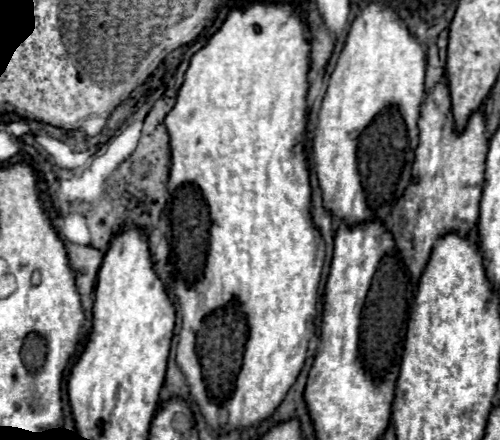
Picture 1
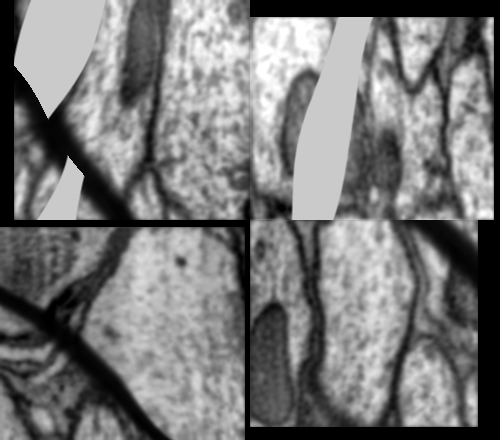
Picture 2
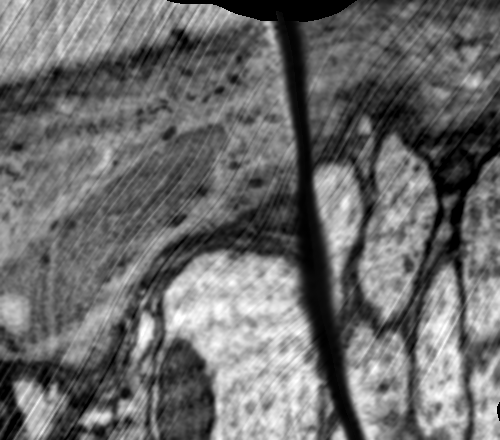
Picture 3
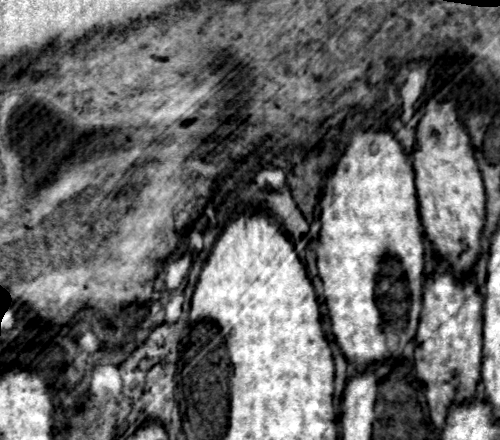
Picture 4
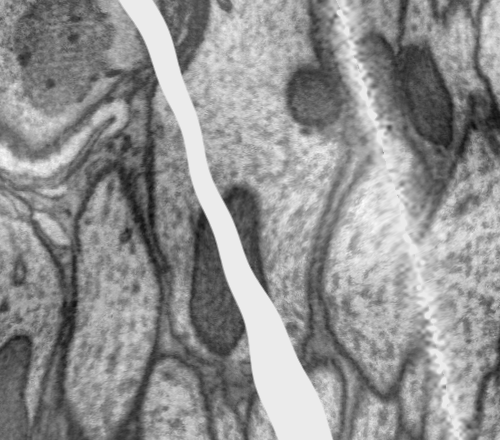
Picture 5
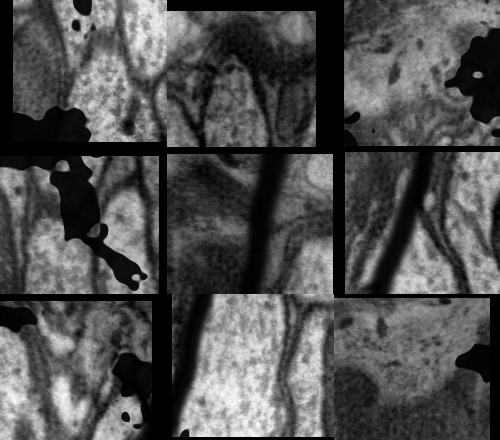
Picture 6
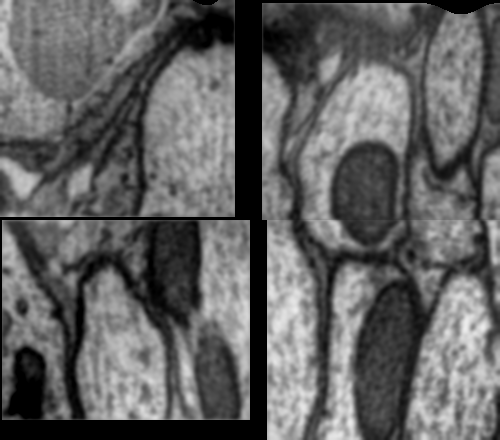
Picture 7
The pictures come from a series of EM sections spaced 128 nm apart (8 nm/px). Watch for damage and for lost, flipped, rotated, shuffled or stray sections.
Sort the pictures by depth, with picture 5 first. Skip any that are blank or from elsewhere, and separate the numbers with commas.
5, 2, 1, 7, 6, 4, 3

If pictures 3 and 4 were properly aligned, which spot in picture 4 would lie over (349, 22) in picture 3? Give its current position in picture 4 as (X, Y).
(406, 12)

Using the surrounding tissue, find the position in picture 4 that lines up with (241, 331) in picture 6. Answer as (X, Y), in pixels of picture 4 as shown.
(289, 358)

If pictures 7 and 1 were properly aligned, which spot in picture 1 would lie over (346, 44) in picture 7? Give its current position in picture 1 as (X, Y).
(345, 23)

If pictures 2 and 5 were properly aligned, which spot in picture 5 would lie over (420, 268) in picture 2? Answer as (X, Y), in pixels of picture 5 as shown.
(162, 317)

